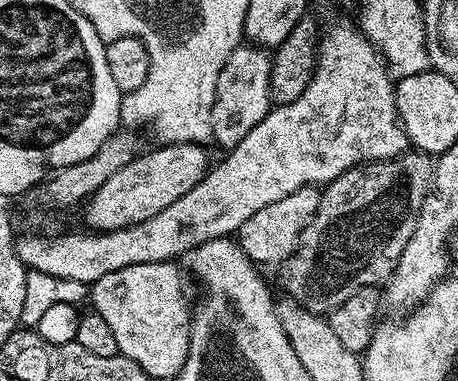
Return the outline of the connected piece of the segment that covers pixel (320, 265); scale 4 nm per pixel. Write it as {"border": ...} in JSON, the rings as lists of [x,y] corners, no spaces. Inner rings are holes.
{"border":[[[411,148],[396,158],[386,158],[384,162],[364,162],[362,166],[349,168],[326,183],[319,195],[317,212],[309,224],[305,224],[297,248],[278,267],[279,282],[287,289],[286,297],[309,312],[326,316],[333,308],[345,304],[357,288],[382,287],[391,279],[397,260],[401,260],[401,252],[405,252],[405,244],[409,244],[409,236],[413,236],[421,204],[434,180],[432,155]]]}

